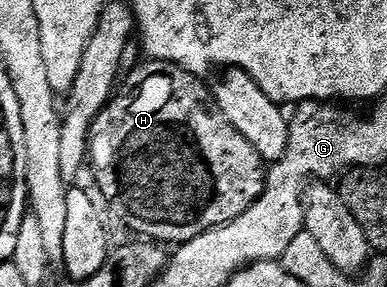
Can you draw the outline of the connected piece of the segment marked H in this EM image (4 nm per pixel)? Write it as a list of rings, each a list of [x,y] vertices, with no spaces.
[[[145,59],[143,63],[128,77],[123,77],[124,93],[121,96],[120,93],[113,95],[108,105],[93,120],[90,133],[90,168],[92,164],[93,170],[96,171],[96,184],[100,187],[101,194],[108,199],[109,206],[124,219],[126,227],[137,232],[137,237],[163,242],[168,246],[179,246],[185,240],[201,236],[206,230],[217,228],[219,224],[229,224],[231,220],[242,215],[264,192],[266,162],[260,157],[258,150],[254,150],[254,146],[250,146],[250,142],[246,142],[246,138],[242,138],[242,134],[238,134],[238,130],[230,126],[226,114],[222,114],[222,110],[216,104],[215,95],[210,91],[209,85],[208,88],[204,85],[205,81],[201,77],[165,60]]]

